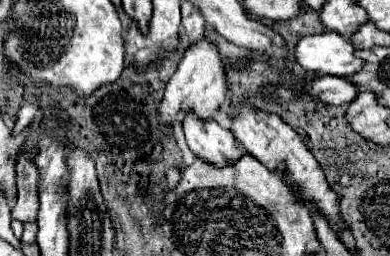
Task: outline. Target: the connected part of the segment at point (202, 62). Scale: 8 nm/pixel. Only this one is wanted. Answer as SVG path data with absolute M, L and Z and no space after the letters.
M201 38L197 42L193 42L183 58L179 60L179 66L173 74L173 78L169 80L167 88L165 88L165 96L163 102L159 106L159 114L163 118L165 124L173 124L175 120L183 120L187 110L193 110L199 118L213 118L215 112L221 108L221 104L225 102L229 92L227 86L227 70L223 64L223 58L219 54L219 48L209 42L207 38Z

